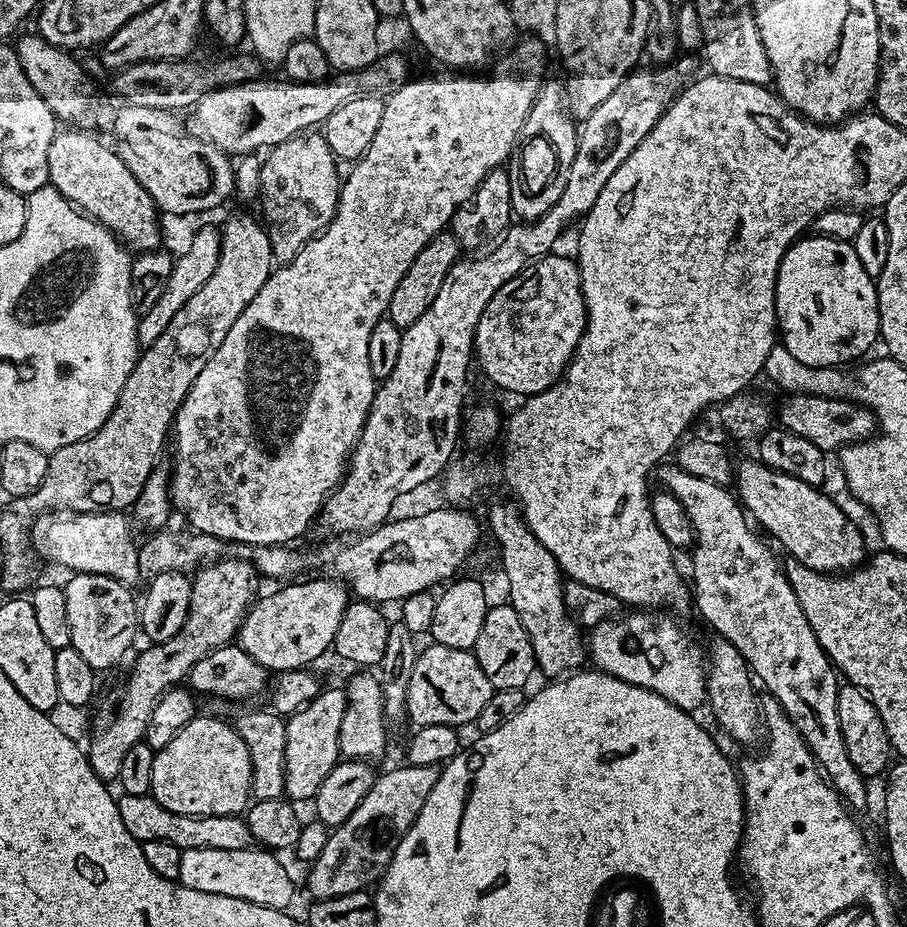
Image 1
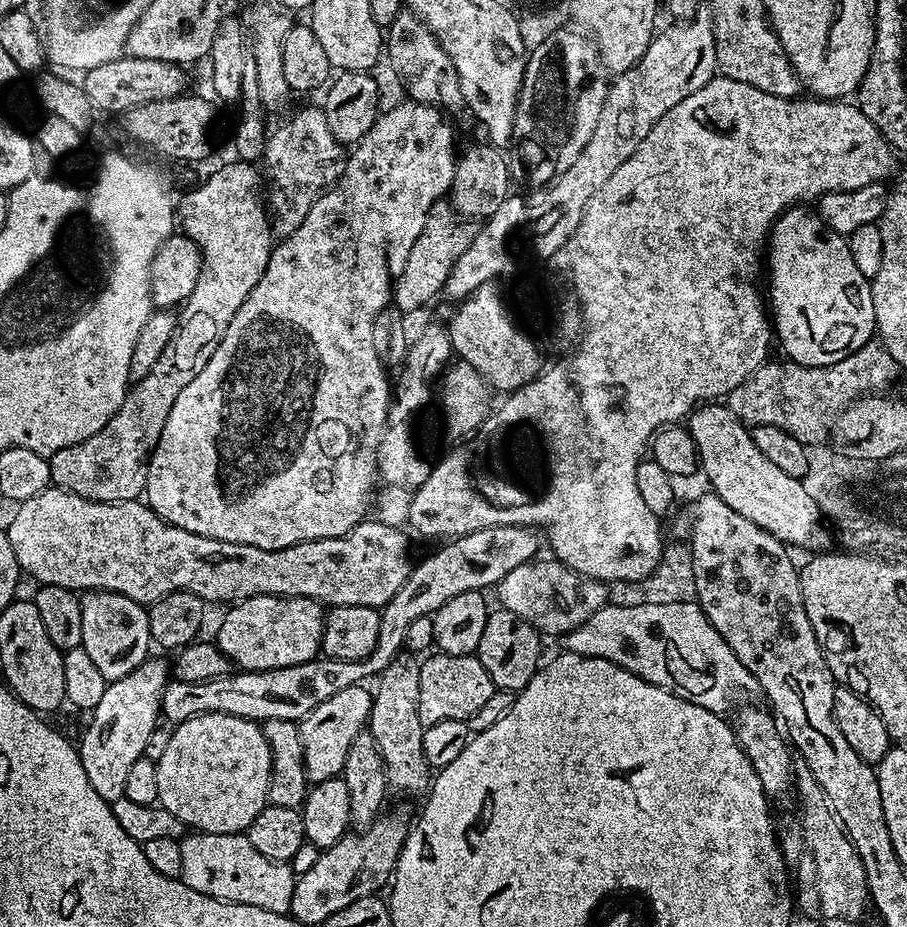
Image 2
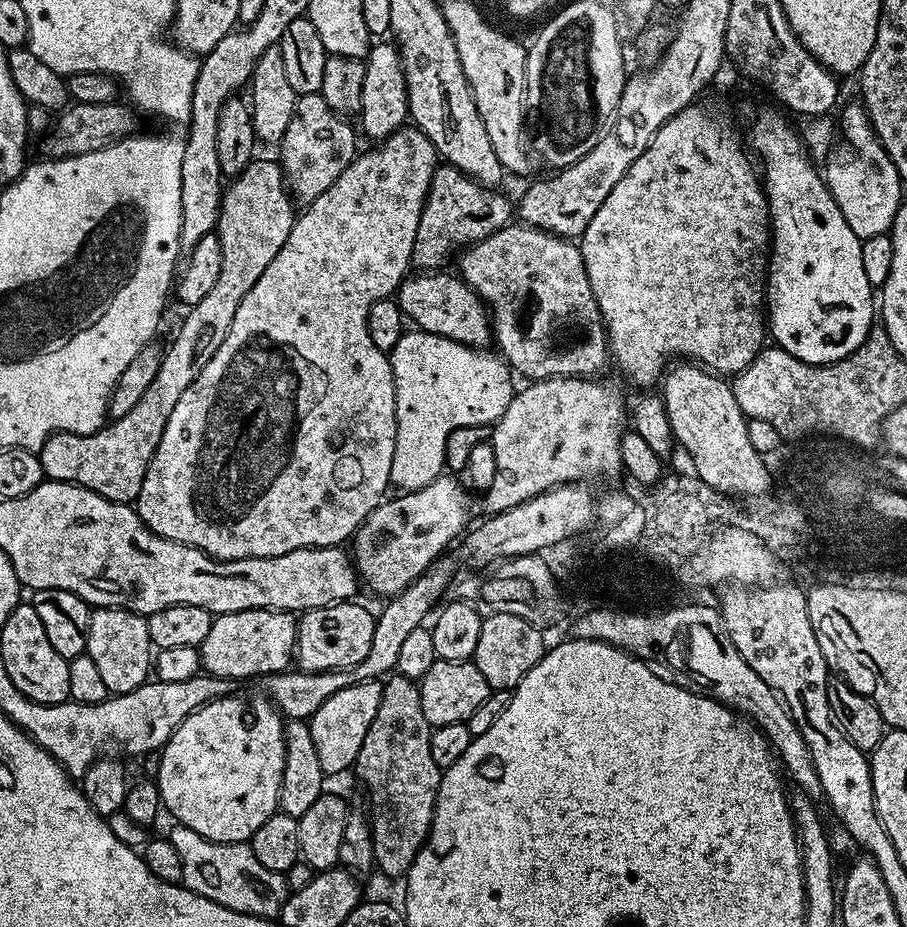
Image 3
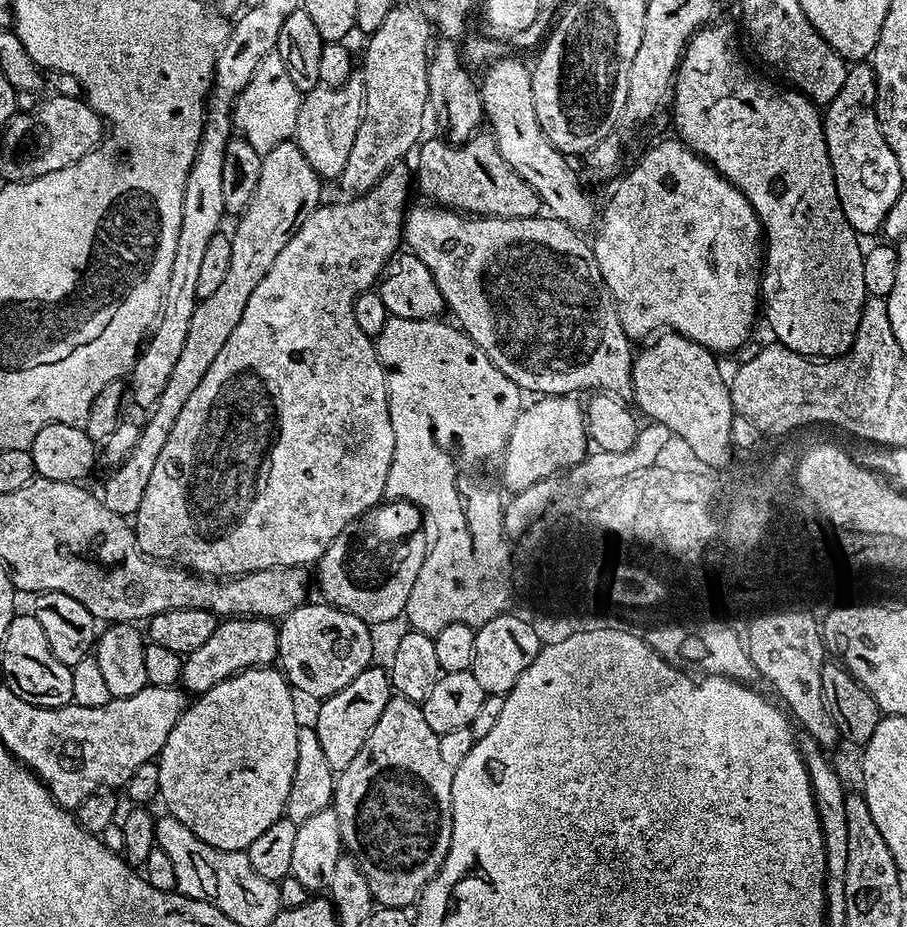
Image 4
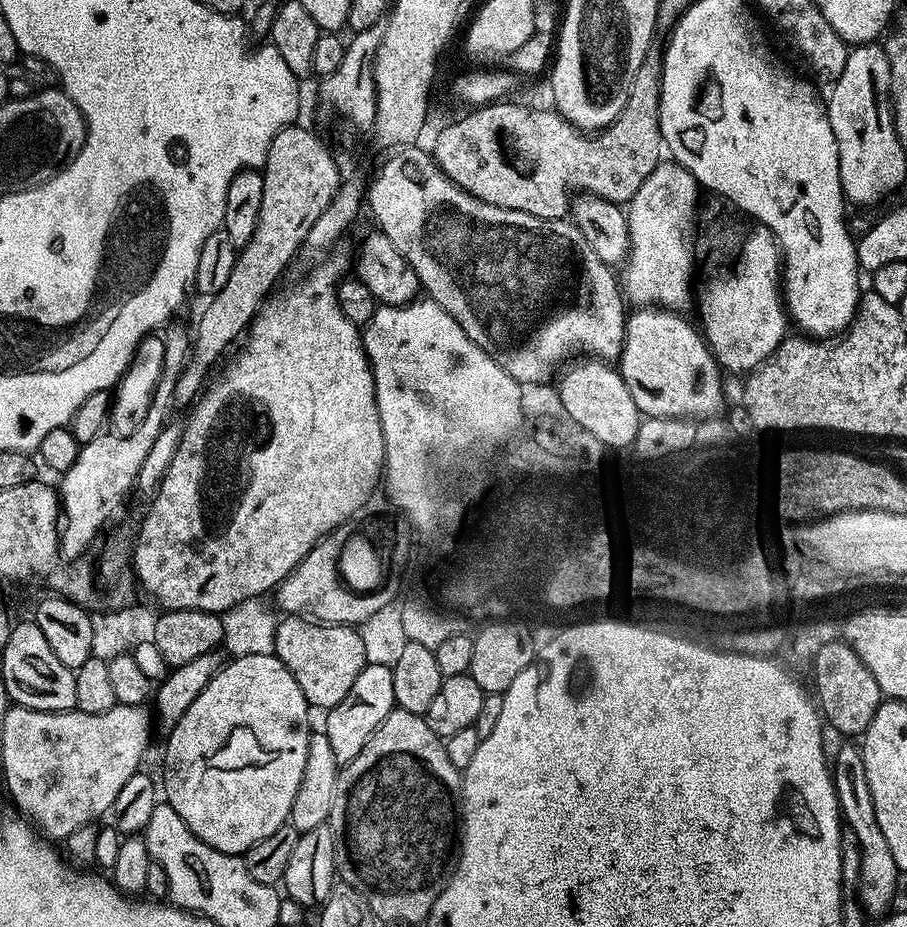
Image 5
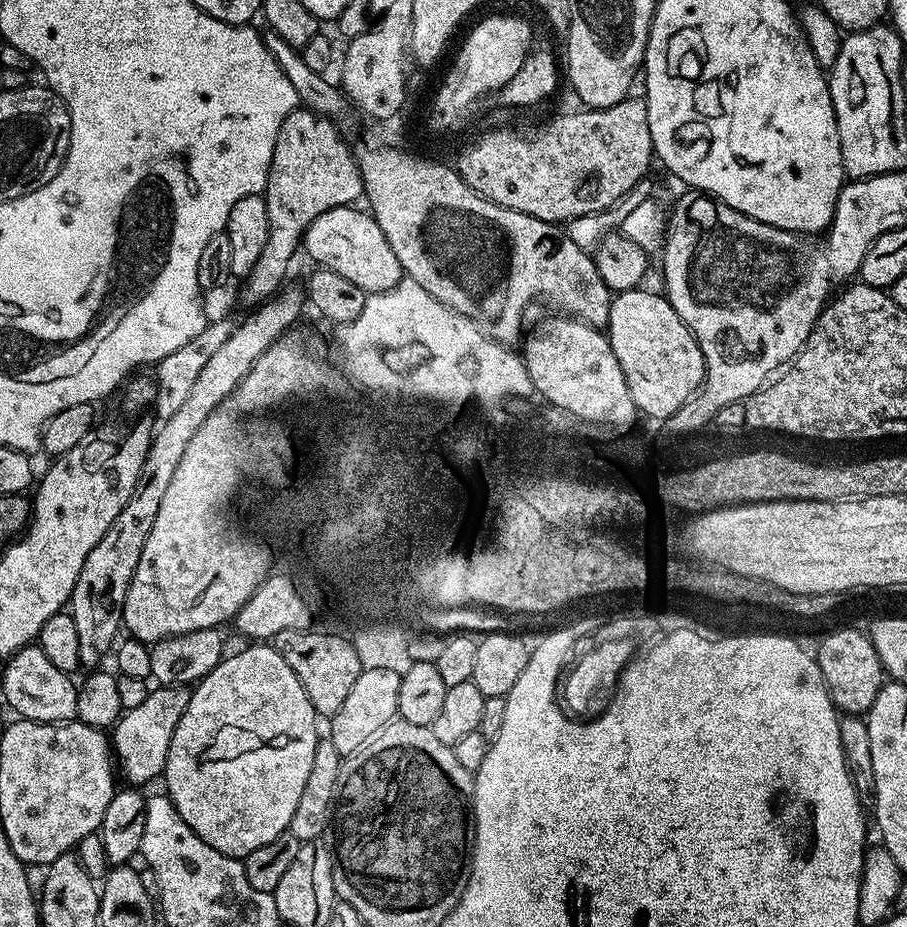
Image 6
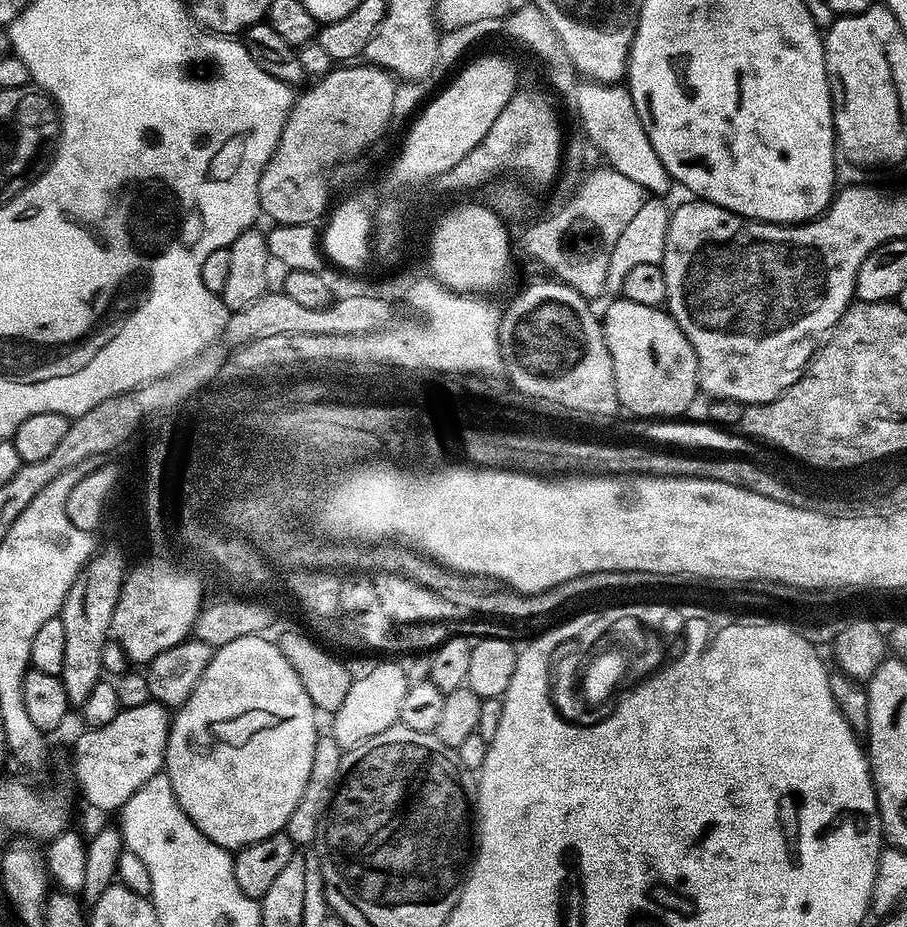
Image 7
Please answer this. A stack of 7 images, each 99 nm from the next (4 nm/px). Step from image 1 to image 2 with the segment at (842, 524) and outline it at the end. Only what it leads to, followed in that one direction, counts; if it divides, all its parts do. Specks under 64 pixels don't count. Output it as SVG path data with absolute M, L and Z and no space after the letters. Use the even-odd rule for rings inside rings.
M709 402L692 413L686 427L696 443L699 467L702 472L704 468L705 478L712 483L711 491L718 498L722 498L726 506L738 510L742 518L750 518L754 526L762 526L762 530L766 530L774 538L782 541L785 546L791 546L793 549L809 548L809 553L816 554L831 545L828 543L831 540L833 542L834 536L824 529L825 521L813 498L806 494L802 480L791 477L785 470L780 470L774 462L770 462L770 459L754 444L749 425L742 423L728 407L720 402Z

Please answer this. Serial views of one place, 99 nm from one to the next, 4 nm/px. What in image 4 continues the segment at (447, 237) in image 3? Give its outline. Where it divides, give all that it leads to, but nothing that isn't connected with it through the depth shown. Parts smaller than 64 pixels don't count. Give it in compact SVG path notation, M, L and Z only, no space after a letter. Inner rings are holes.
M477 134L462 144L435 139L425 139L415 153L414 184L439 207L469 216L502 218L526 218L541 211L540 196L504 161L495 136Z

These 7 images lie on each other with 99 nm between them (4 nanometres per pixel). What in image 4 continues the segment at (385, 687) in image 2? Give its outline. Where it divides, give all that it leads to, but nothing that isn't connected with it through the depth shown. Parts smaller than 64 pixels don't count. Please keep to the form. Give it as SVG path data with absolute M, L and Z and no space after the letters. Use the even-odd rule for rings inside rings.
M393 694L386 702L386 710L382 710L378 722L374 722L374 730L362 742L362 750L354 754L350 766L339 769L335 777L336 790L334 793L334 807L338 814L338 830L340 831L340 843L347 855L354 857L362 874L366 874L366 883L370 886L370 894L373 901L381 908L407 909L415 905L420 899L420 892L436 877L446 854L450 850L450 838L452 837L452 774L454 769L446 766L445 760L438 754L438 733L430 730L430 726L424 717L424 709L419 703L407 700L404 696Z

